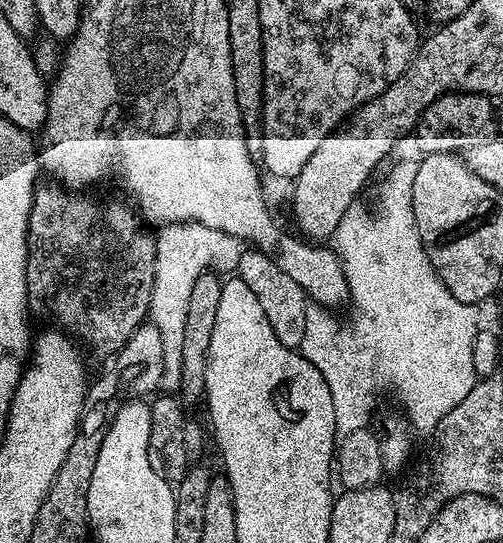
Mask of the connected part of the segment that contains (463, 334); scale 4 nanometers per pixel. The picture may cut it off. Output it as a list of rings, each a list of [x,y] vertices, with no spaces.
[[[416,158],[405,159],[402,163],[395,164],[377,191],[377,212],[372,215],[367,208],[361,207],[362,205],[349,207],[347,213],[343,213],[343,221],[339,221],[339,225],[335,229],[331,246],[345,265],[345,276],[349,285],[349,303],[351,308],[353,307],[353,320],[350,321],[349,327],[337,331],[336,325],[329,320],[330,312],[325,309],[317,309],[312,312],[311,321],[303,333],[299,354],[304,357],[307,363],[311,364],[313,370],[323,373],[322,380],[327,381],[327,389],[331,389],[331,405],[335,405],[335,429],[340,437],[351,437],[351,433],[355,433],[355,429],[364,427],[370,422],[368,420],[369,414],[372,413],[377,398],[384,391],[394,391],[397,394],[397,399],[401,402],[402,409],[405,410],[403,412],[404,418],[414,432],[432,433],[435,425],[439,425],[439,421],[443,421],[443,417],[447,417],[447,413],[451,413],[451,409],[455,409],[455,405],[459,405],[459,401],[463,401],[463,397],[467,397],[467,393],[471,393],[471,389],[479,381],[475,364],[472,361],[472,346],[475,345],[476,333],[479,330],[478,308],[459,301],[459,297],[455,297],[451,293],[451,289],[447,289],[447,285],[443,285],[443,281],[435,273],[435,269],[423,249],[423,241],[419,237],[419,229],[415,225],[415,205],[413,204],[417,165],[418,160]]]

